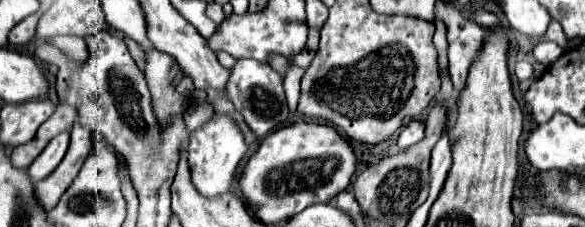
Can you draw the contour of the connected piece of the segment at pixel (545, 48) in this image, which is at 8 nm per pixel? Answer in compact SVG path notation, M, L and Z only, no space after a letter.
M541 41L541 43L535 45L535 49L533 49L533 57L535 57L539 63L543 63L543 65L551 65L561 53L563 53L563 49L561 49L557 43L553 43L553 41Z

